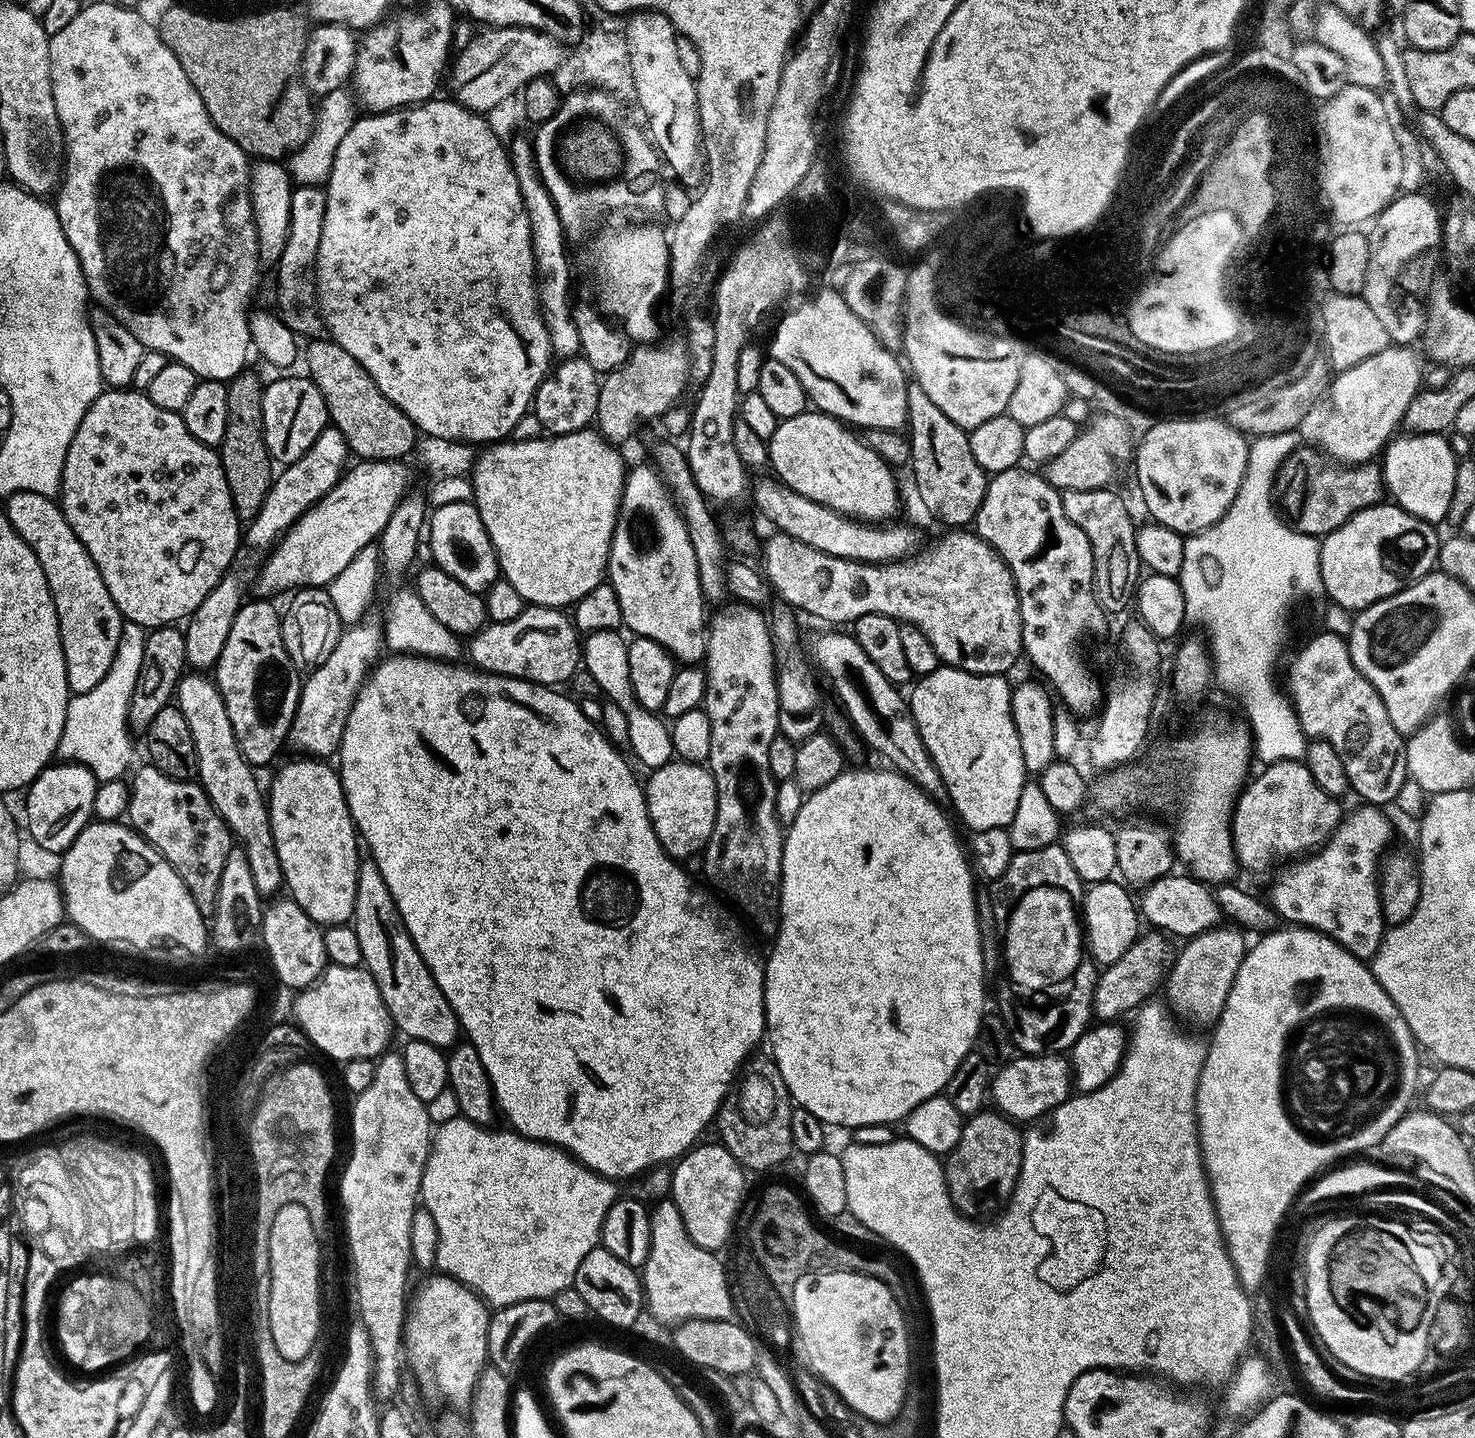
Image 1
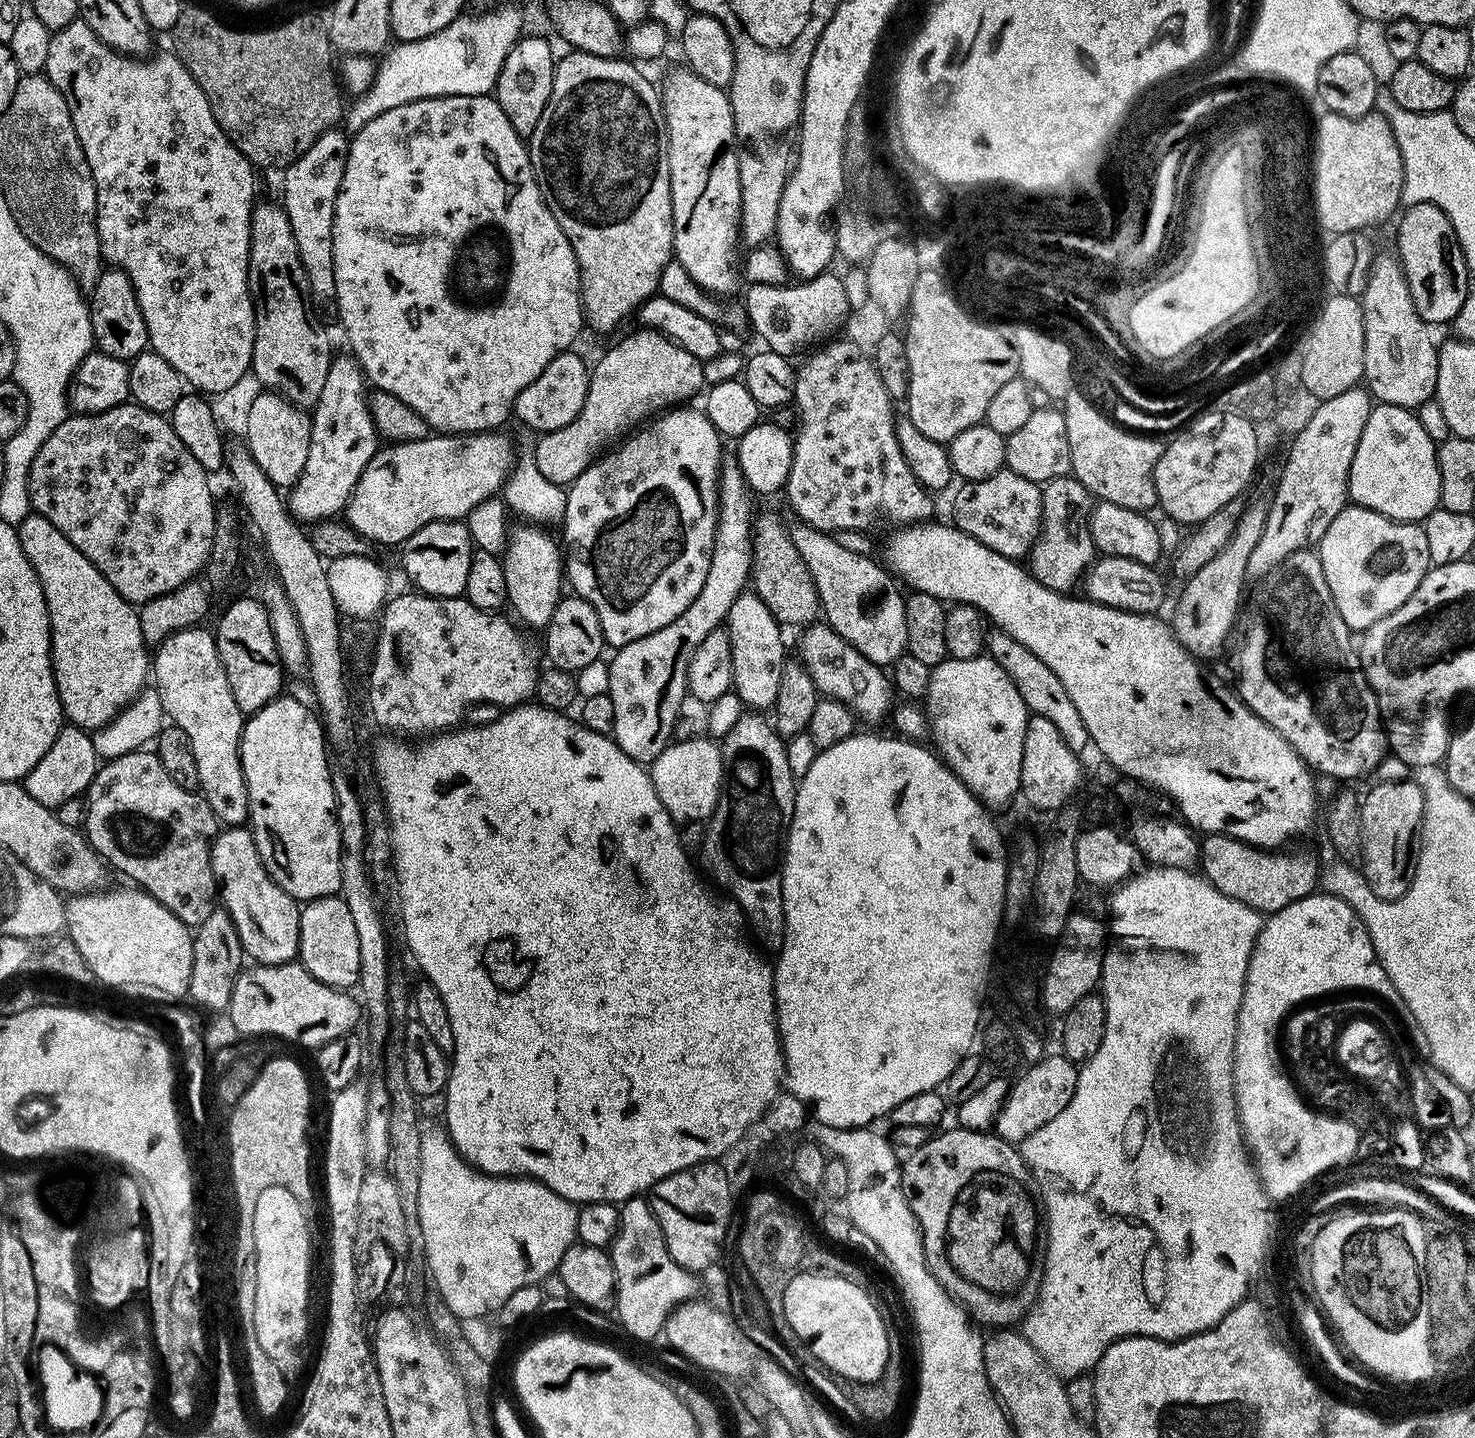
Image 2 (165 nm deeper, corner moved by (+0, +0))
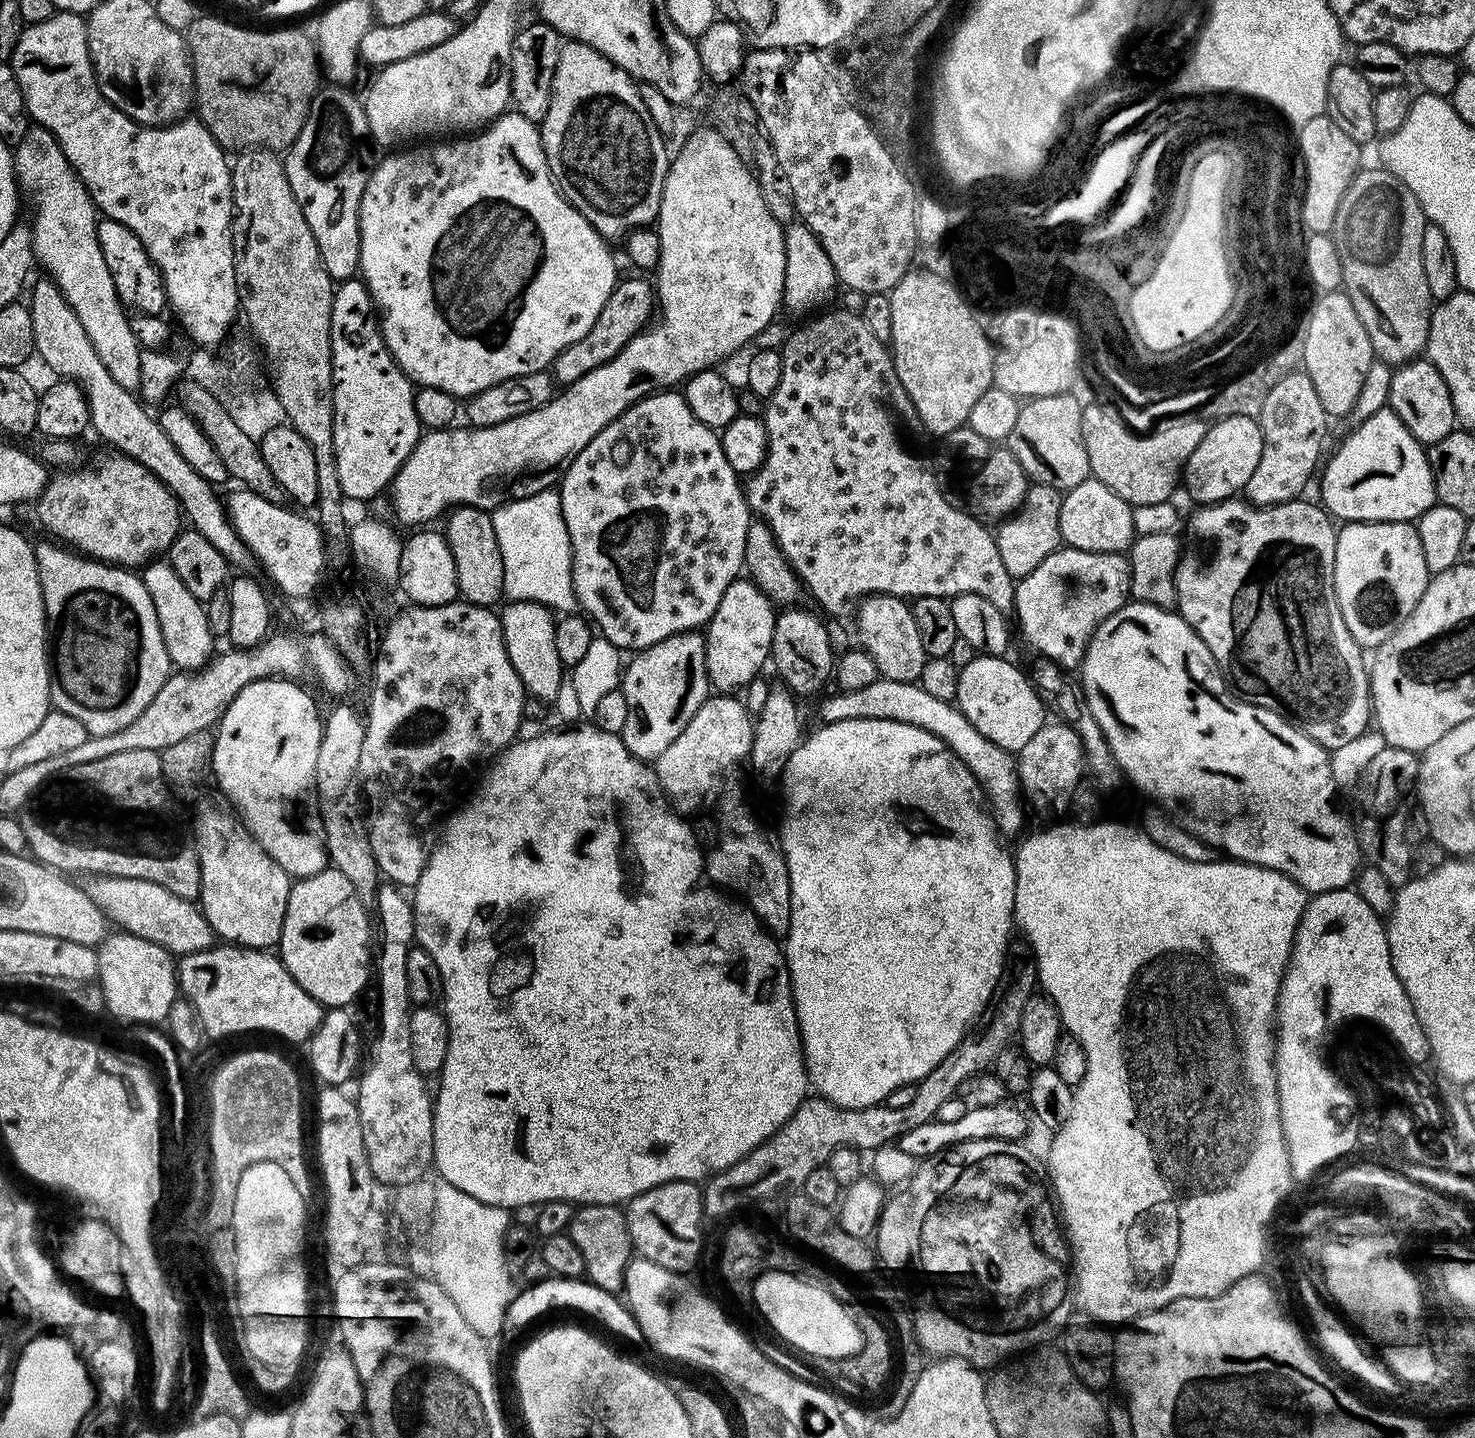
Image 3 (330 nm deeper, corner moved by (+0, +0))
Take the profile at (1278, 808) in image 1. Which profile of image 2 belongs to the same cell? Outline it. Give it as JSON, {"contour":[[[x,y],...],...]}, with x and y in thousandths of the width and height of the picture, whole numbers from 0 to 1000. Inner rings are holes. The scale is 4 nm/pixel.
{"contour":[[[821,579],[814,585],[813,600],[816,611],[830,622],[845,627],[855,636],[862,636],[889,622],[895,612],[895,603],[891,596],[872,593],[852,590],[835,581]]]}

